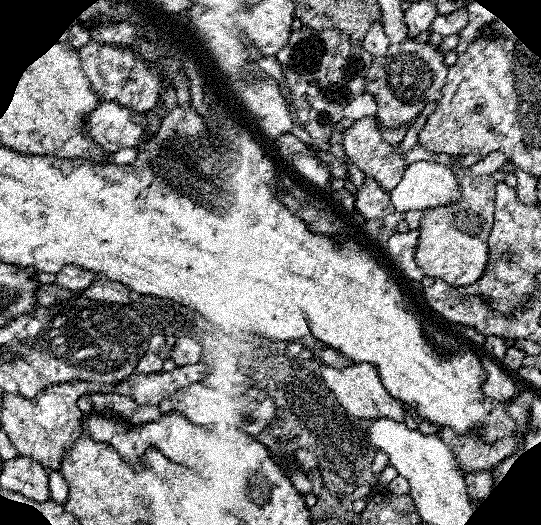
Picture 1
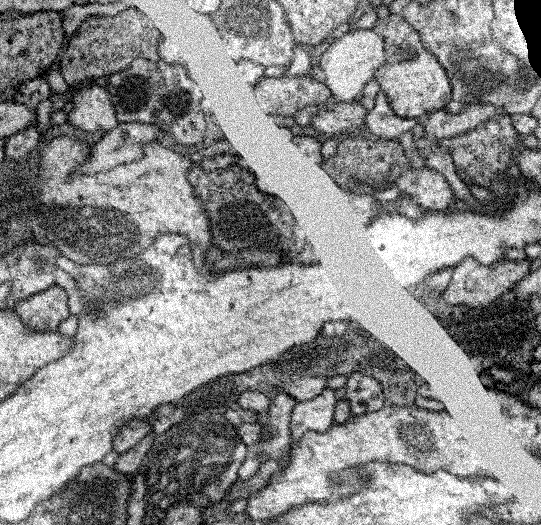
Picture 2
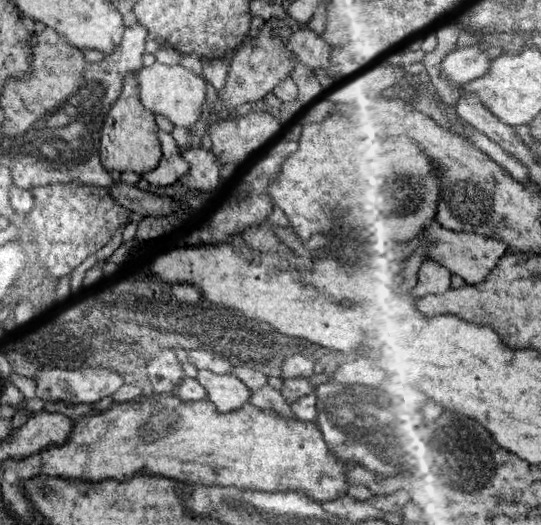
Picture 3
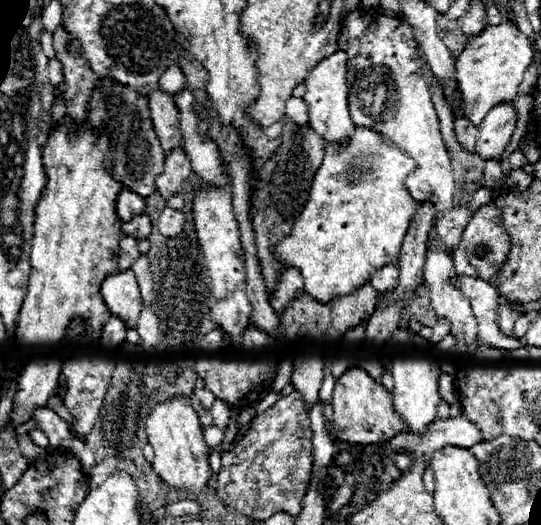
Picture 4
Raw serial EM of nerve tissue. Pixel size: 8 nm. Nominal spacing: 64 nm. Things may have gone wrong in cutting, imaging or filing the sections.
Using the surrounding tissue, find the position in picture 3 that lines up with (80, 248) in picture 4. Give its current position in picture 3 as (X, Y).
(246, 438)

